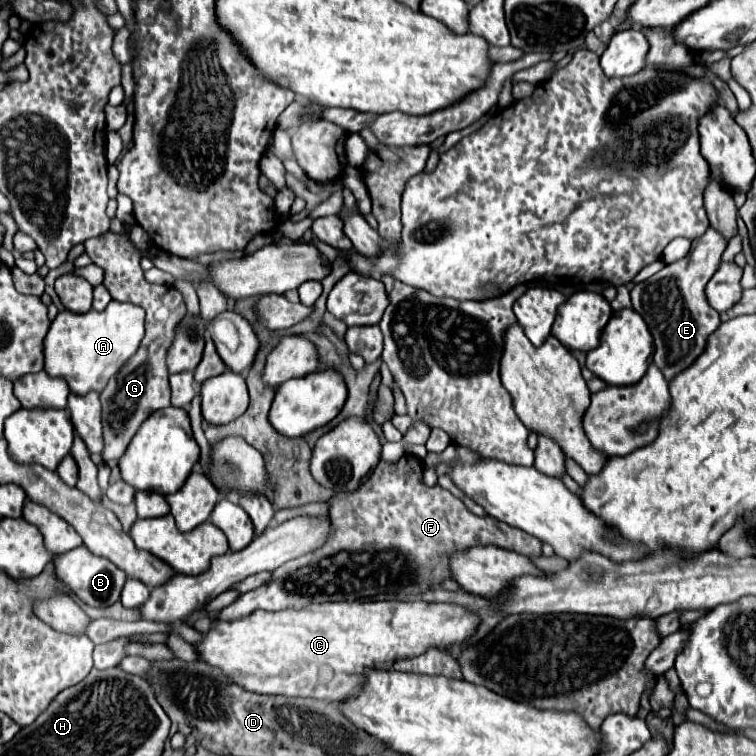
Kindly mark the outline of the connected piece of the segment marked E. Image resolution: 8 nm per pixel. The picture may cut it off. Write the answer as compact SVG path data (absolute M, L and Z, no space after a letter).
M709 227L699 239L691 243L687 263L665 265L663 277L655 273L645 283L641 281L631 289L633 309L645 319L655 341L653 361L667 381L685 371L705 351L707 337L721 325L719 313L705 299L705 285L717 271L725 247L727 241Z

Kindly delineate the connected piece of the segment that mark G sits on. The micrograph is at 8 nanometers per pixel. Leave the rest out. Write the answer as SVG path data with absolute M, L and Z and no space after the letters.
M111 233L93 237L85 241L85 251L89 253L91 261L105 271L103 285L109 289L111 297L115 301L127 301L135 303L145 309L145 337L133 357L125 361L125 365L119 369L119 373L109 379L107 387L101 391L99 399L103 405L103 459L119 459L141 423L157 409L169 407L171 391L169 391L169 371L165 365L167 349L173 341L173 329L177 321L187 313L181 293L175 287L163 287L163 285L151 285L143 277L143 269L139 265L141 251L131 243L127 233Z

